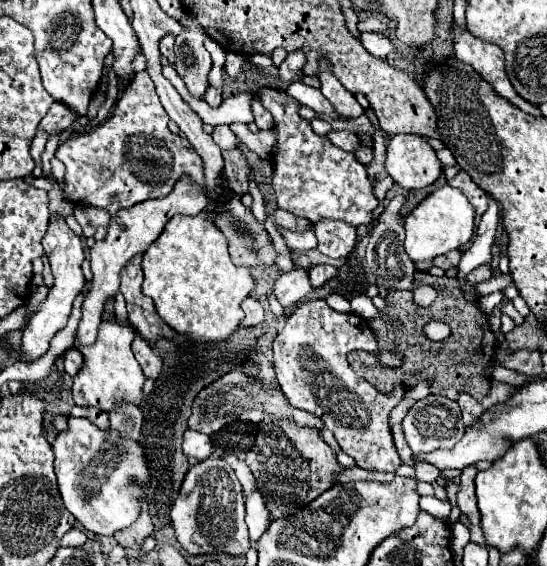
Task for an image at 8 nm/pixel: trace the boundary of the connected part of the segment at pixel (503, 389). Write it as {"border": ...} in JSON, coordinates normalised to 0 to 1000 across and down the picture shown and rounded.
{"border":[[[899,677],[896,684],[896,694],[881,705],[881,723],[892,726],[892,723],[903,723],[907,712],[921,712],[936,694],[943,691],[940,680],[925,680],[925,677]]]}

